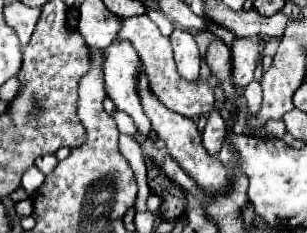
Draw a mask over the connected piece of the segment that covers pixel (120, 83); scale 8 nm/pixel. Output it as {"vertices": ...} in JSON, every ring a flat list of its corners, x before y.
{"vertices":[[128,41,112,43,104,49,104,79,106,93,114,101,116,109,128,113,140,135,150,137,150,119,144,115,140,97,136,93,138,53]]}

